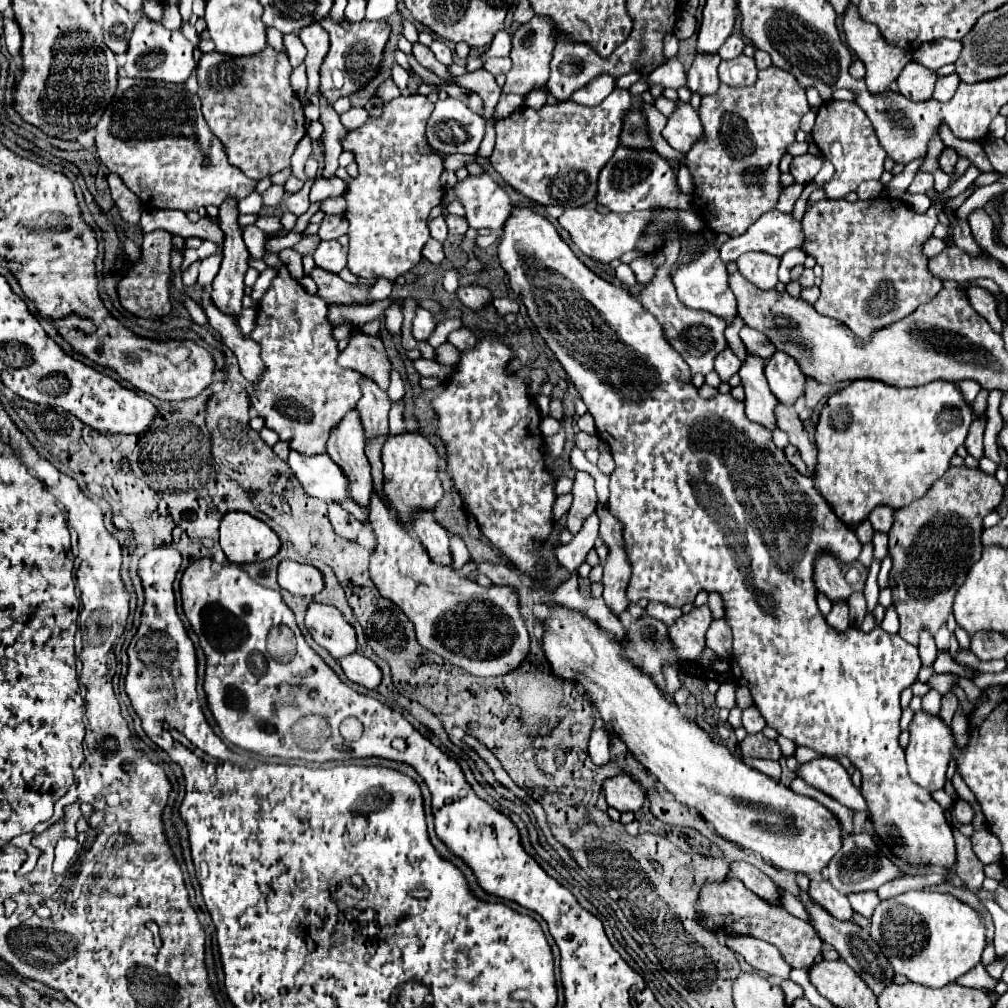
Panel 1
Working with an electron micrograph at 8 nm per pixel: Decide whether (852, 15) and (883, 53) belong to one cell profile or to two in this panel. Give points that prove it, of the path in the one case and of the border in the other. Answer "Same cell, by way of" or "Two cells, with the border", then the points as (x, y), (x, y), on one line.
Same cell, by way of (871, 44)

